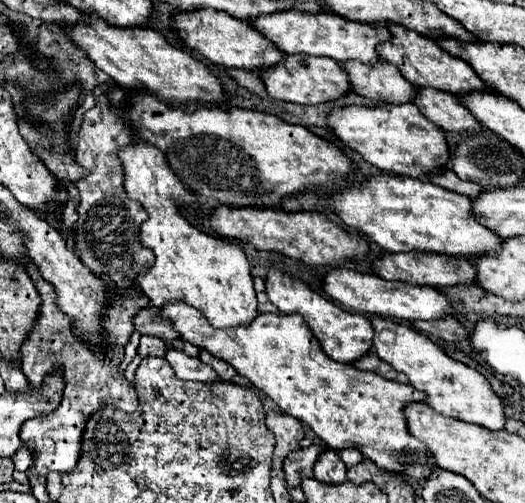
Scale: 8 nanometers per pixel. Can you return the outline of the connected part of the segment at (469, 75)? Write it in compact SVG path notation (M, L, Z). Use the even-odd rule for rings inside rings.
M387 27L387 29L391 31L391 43L383 43L383 47L379 47L379 55L383 61L393 63L411 85L435 87L451 95L487 89L487 85L479 79L479 75L471 69L469 63L445 53L433 39L423 39L423 35L415 35L415 31L403 31L403 27Z

